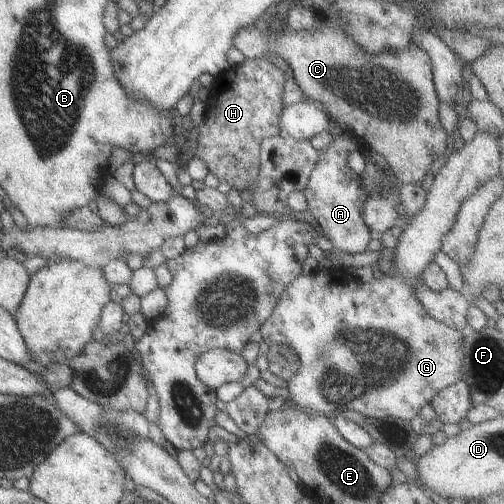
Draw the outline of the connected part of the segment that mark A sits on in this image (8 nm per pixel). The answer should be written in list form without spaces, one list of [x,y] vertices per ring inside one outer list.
[[[334,131],[334,138],[329,146],[317,151],[317,160],[307,177],[302,193],[310,211],[316,220],[320,232],[329,240],[332,248],[345,254],[355,254],[367,250],[369,228],[361,220],[361,206],[367,194],[361,190],[359,175],[351,170],[346,162],[349,153],[359,148],[358,141],[348,132]]]

